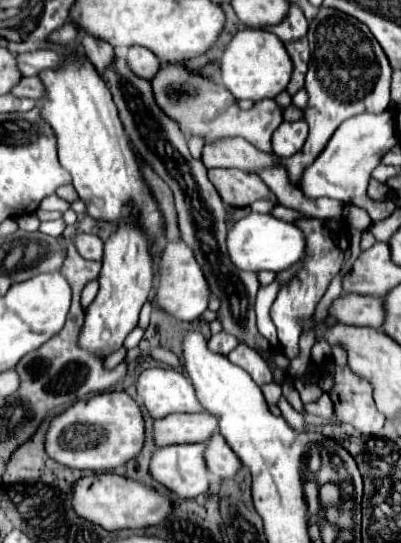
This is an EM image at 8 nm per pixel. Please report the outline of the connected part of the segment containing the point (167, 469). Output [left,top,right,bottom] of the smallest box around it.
[149,444,207,498]

